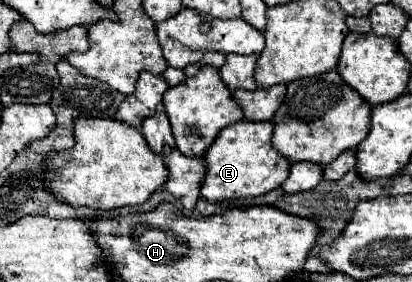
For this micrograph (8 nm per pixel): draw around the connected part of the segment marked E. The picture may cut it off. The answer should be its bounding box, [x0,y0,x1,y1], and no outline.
[202,120,290,202]

